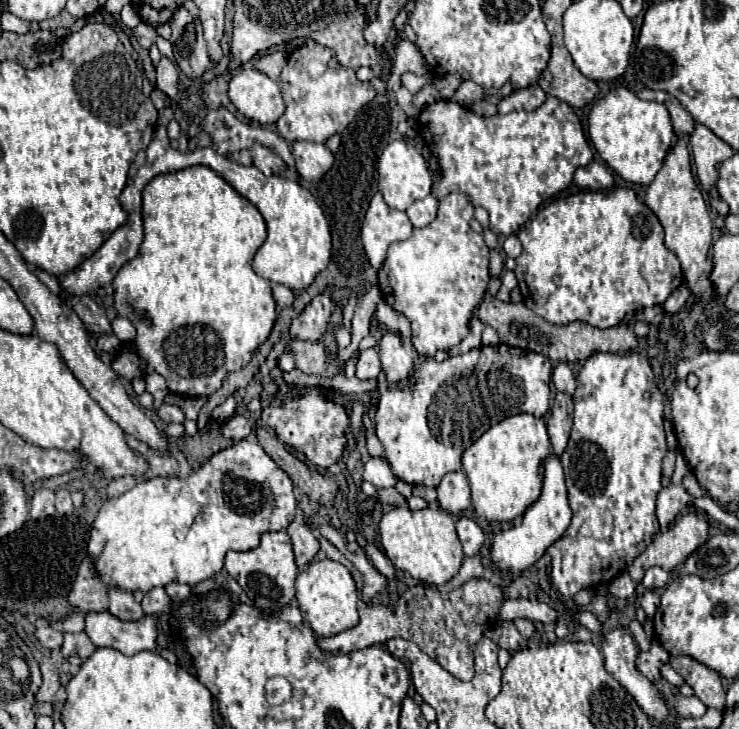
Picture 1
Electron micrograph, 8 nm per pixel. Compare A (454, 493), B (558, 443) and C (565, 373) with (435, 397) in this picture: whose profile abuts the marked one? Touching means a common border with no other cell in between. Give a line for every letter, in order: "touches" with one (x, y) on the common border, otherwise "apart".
A: touches (445, 474)
B: touches (550, 406)
C: touches (551, 375)

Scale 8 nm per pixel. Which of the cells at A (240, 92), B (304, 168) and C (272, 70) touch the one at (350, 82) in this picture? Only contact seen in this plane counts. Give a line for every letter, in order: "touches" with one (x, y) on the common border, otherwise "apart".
A: touches (283, 101)
B: touches (308, 141)
C: touches (280, 72)

